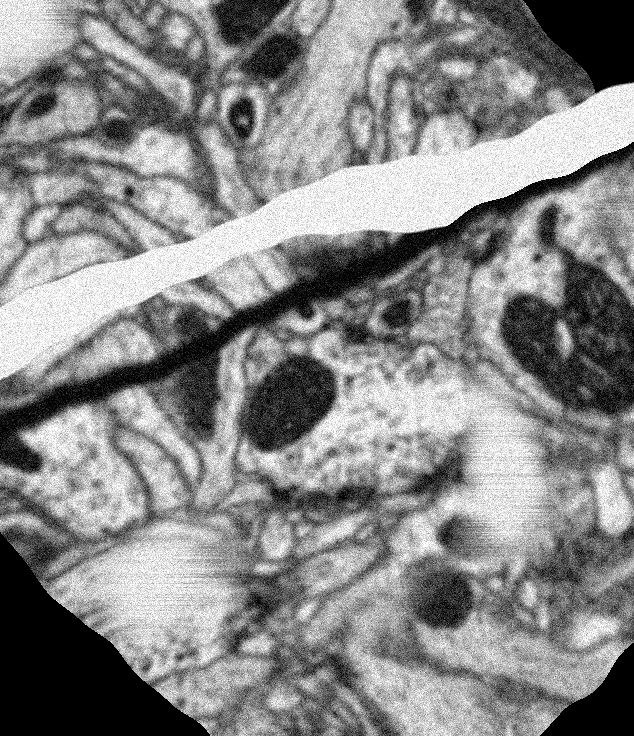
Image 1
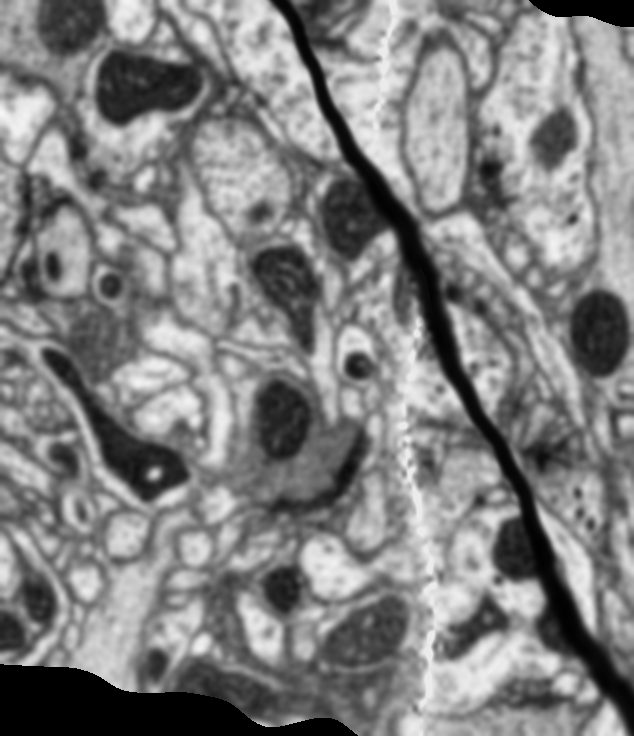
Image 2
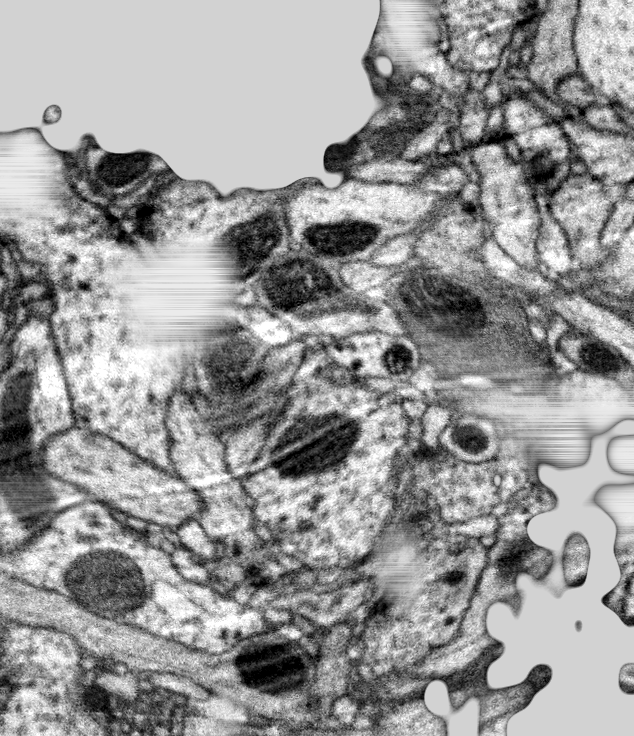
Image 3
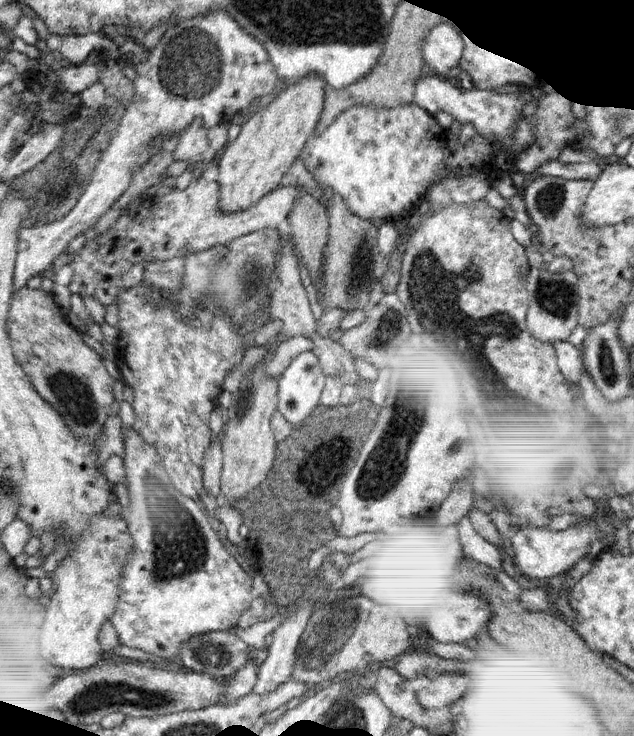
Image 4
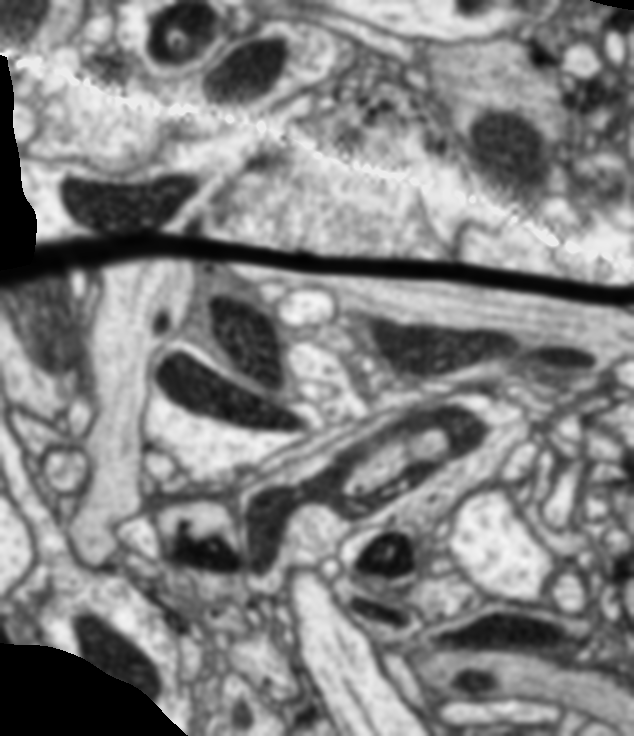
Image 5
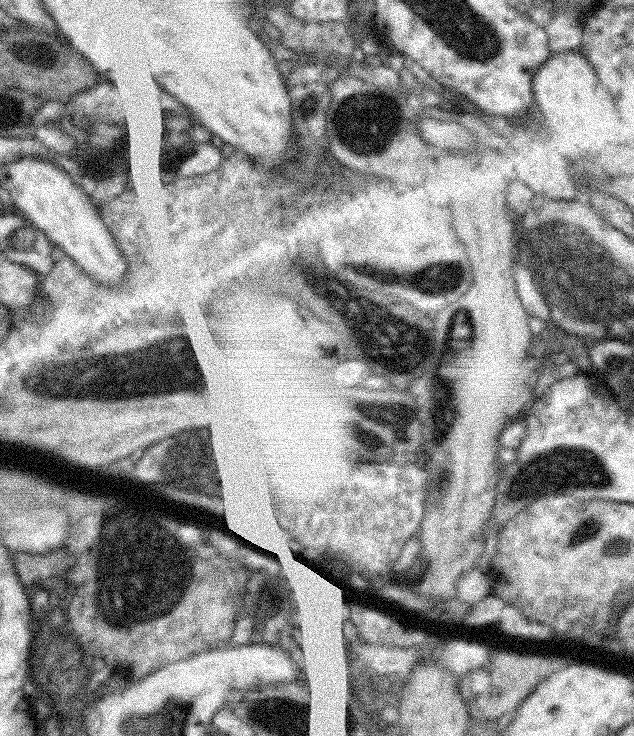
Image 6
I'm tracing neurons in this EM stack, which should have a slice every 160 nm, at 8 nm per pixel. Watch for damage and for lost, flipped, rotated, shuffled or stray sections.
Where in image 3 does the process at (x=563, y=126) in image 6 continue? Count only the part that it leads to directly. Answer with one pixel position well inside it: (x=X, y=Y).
(x=621, y=37)

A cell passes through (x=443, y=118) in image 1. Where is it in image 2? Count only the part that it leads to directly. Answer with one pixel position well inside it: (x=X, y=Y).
(x=340, y=577)

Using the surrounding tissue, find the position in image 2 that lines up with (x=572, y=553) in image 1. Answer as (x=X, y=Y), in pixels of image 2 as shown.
(x=612, y=485)

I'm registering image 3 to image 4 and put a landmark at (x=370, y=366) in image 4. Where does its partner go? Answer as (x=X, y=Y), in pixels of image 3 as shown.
(x=332, y=286)

